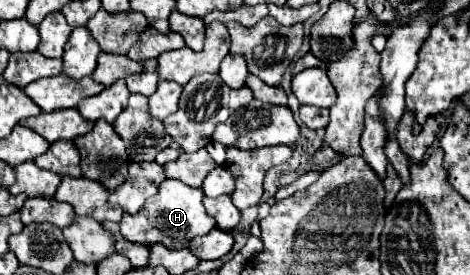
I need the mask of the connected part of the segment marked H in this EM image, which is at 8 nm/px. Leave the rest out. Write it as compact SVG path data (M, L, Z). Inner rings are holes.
M164 179L162 185L158 185L158 193L146 199L144 207L136 215L124 213L120 221L120 233L134 243L152 245L160 241L170 249L184 249L194 237L206 235L216 227L214 217L210 217L202 205L202 197L202 189L192 189L180 181Z

